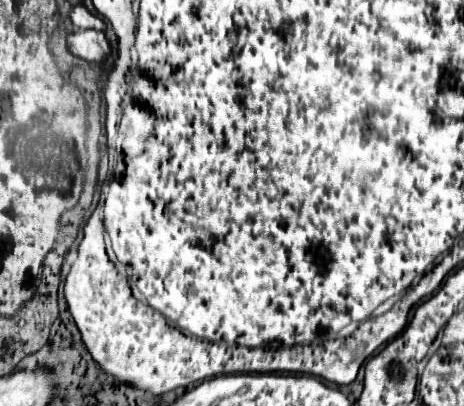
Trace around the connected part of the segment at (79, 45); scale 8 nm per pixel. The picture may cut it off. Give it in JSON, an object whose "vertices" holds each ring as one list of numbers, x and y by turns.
{"vertices":[[78,30,68,36,68,48,72,54,86,62,102,64,110,56,110,42,104,32,98,30]]}

